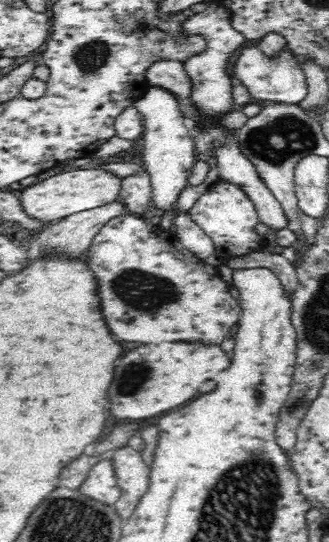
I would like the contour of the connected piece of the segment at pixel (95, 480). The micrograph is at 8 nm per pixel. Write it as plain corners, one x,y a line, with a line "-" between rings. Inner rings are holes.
103,459
93,465
78,490
93,500
114,505
121,496
121,491
116,481
112,459

